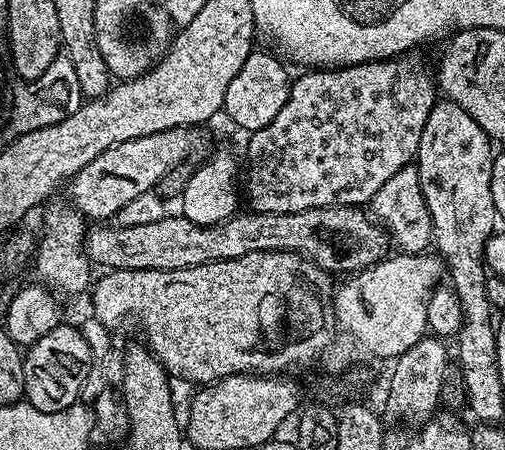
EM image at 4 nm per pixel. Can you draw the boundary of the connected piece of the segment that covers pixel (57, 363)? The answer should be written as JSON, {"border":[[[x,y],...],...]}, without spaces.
{"border":[[[62,322],[50,334],[30,345],[24,356],[24,395],[27,403],[43,412],[60,412],[77,403],[83,382],[90,375],[88,367],[94,364],[90,346],[81,329],[71,328],[68,322]]]}

